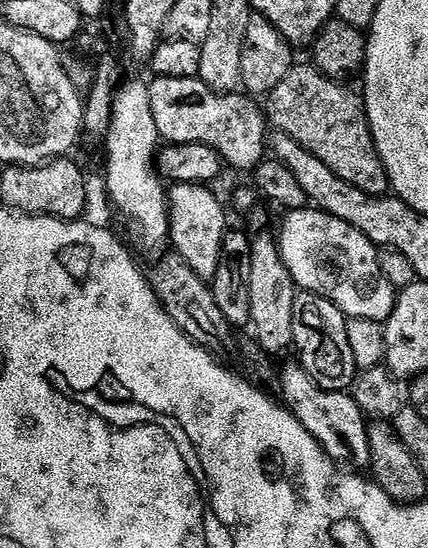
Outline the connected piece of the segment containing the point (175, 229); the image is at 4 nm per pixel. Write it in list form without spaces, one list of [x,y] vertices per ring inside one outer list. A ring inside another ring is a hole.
[[[183,183],[172,185],[169,190],[171,204],[170,245],[180,259],[197,272],[197,276],[208,280],[214,279],[218,266],[223,262],[223,241],[229,231],[227,214],[223,211],[223,202],[211,191],[210,185]]]

